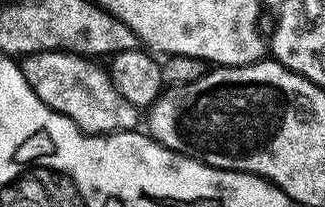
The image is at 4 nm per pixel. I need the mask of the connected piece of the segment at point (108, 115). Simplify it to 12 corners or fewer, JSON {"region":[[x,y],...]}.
{"region":[[79,53],[23,57],[28,87],[83,133],[139,128],[139,106]]}

